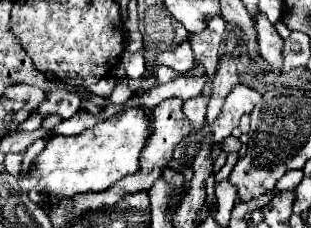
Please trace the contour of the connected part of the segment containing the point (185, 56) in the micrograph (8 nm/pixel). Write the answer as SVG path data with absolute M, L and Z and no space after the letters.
M184 42L184 46L174 48L174 50L166 50L156 54L154 60L146 62L146 72L152 72L156 66L168 66L170 70L178 72L178 74L186 74L194 68L194 54L190 48L190 42Z

